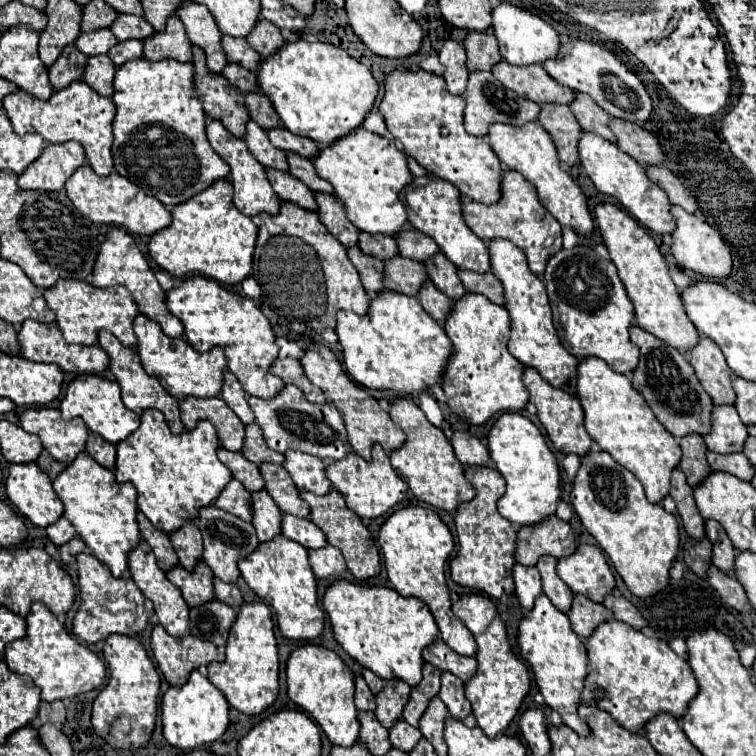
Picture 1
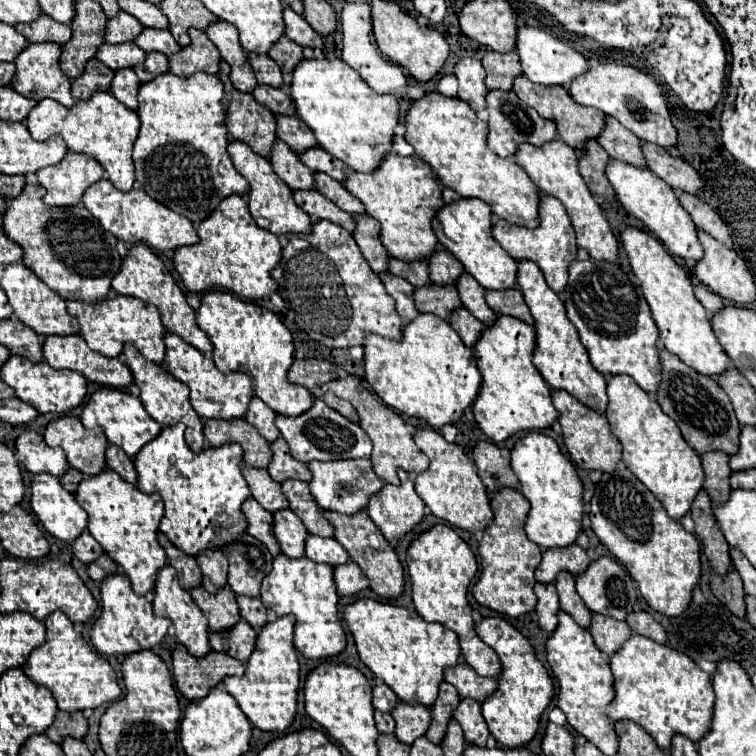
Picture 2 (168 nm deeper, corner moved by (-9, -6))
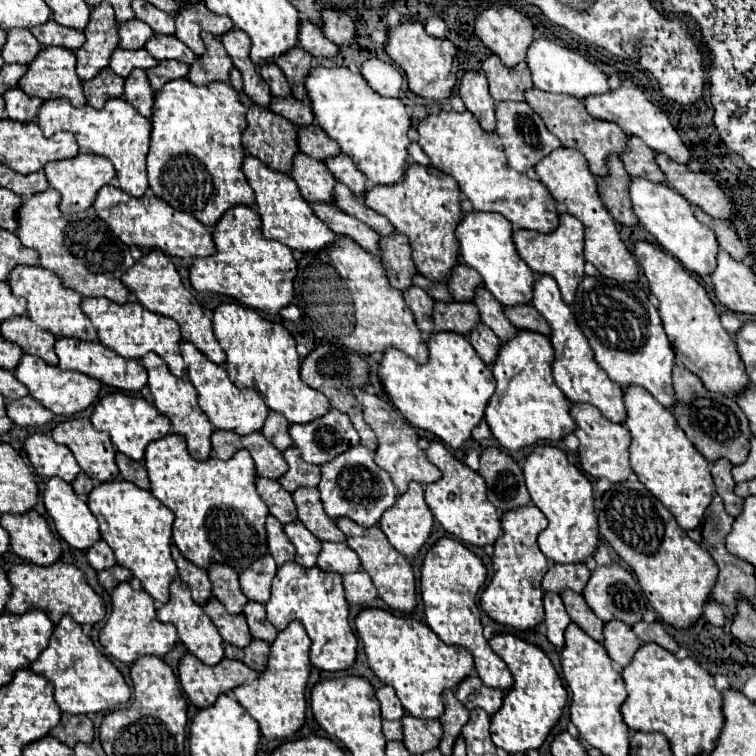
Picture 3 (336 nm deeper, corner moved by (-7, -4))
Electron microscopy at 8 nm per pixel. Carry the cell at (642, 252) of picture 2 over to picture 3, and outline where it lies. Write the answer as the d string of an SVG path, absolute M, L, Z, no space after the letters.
M637 241L633 255L643 269L651 293L659 299L659 315L665 327L665 333L681 359L681 363L695 373L703 385L715 393L723 395L735 395L739 393L747 383L749 377L745 373L745 365L737 353L733 337L721 327L719 315L715 313L715 307L703 289L699 281L693 279L689 271L683 269L683 265L665 253L663 249L651 245L649 241Z

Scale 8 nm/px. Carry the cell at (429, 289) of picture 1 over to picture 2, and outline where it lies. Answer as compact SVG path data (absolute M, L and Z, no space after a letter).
M457 309L453 311L451 319L449 319L449 325L457 331L457 335L461 335L461 339L465 341L467 347L475 347L477 339L481 337L483 333L483 323L479 319L475 319L467 309Z

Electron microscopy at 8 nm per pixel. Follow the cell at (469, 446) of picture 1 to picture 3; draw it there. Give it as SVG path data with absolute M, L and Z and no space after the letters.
M487 447L481 453L479 473L487 483L487 497L499 511L529 505L529 493L519 465L499 447Z

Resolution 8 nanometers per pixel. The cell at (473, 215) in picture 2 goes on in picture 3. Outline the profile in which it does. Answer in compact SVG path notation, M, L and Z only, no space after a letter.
M483 211L465 213L455 229L459 255L463 263L481 275L485 287L501 305L509 305L509 307L519 303L531 303L531 291L535 281L533 271L525 265L525 261L515 251L515 245L511 241L511 231L513 227L505 217Z

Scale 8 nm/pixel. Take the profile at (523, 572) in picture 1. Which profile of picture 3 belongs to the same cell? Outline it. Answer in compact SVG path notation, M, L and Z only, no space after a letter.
M545 593L543 595L543 603L545 603L545 629L547 629L547 639L555 645L555 647L563 647L563 633L567 629L567 625L571 623L563 601L559 597L559 593Z

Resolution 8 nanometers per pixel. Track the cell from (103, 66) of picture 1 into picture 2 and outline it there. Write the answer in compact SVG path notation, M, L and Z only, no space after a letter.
M121 69L121 71L115 71L113 85L111 85L111 93L113 93L123 105L127 105L129 109L137 111L137 107L139 107L137 89L139 89L139 85L141 85L141 81L139 81L139 77L135 75L133 69Z

